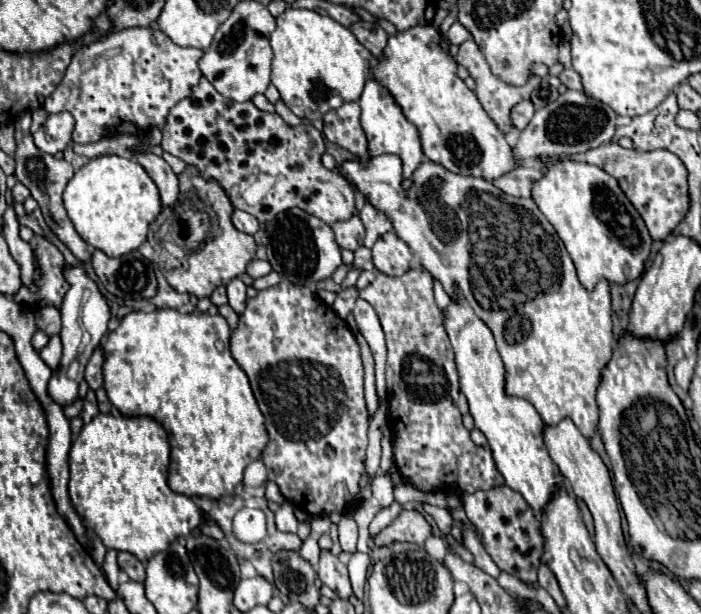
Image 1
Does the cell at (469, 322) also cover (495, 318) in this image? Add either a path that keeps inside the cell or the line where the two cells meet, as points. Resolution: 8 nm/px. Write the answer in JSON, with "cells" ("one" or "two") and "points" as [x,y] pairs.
{"cells":"two","points":[[450,295],[453,292],[453,283],[458,283],[465,299],[469,302],[476,316],[483,320],[492,331],[506,372]]}

